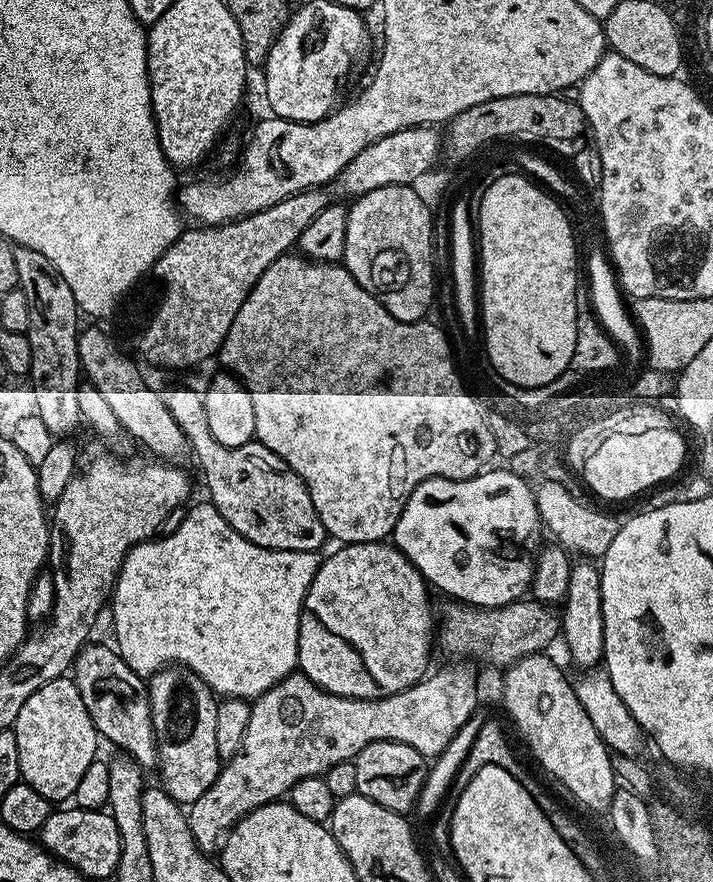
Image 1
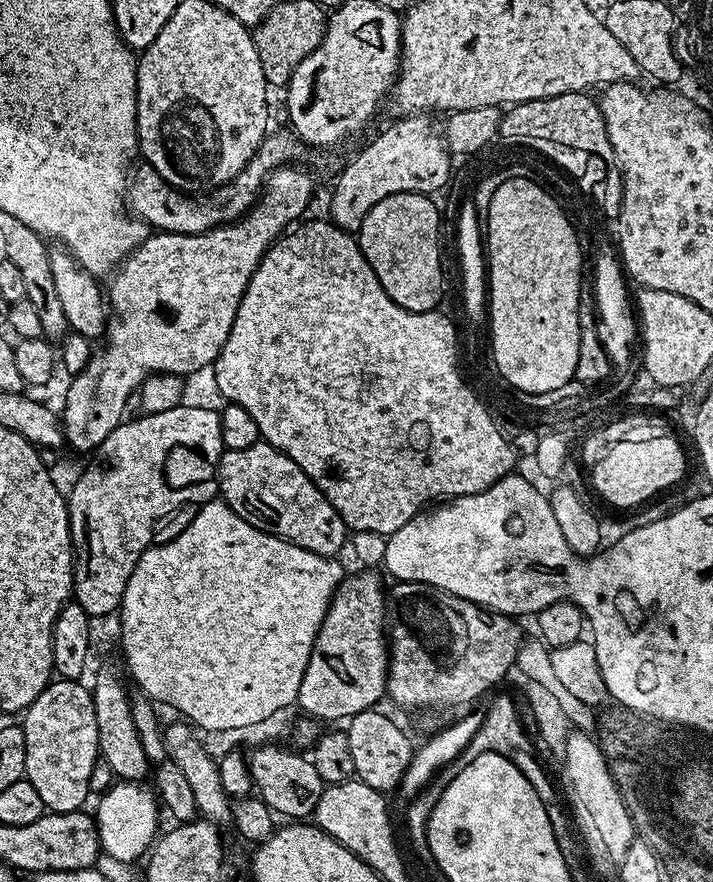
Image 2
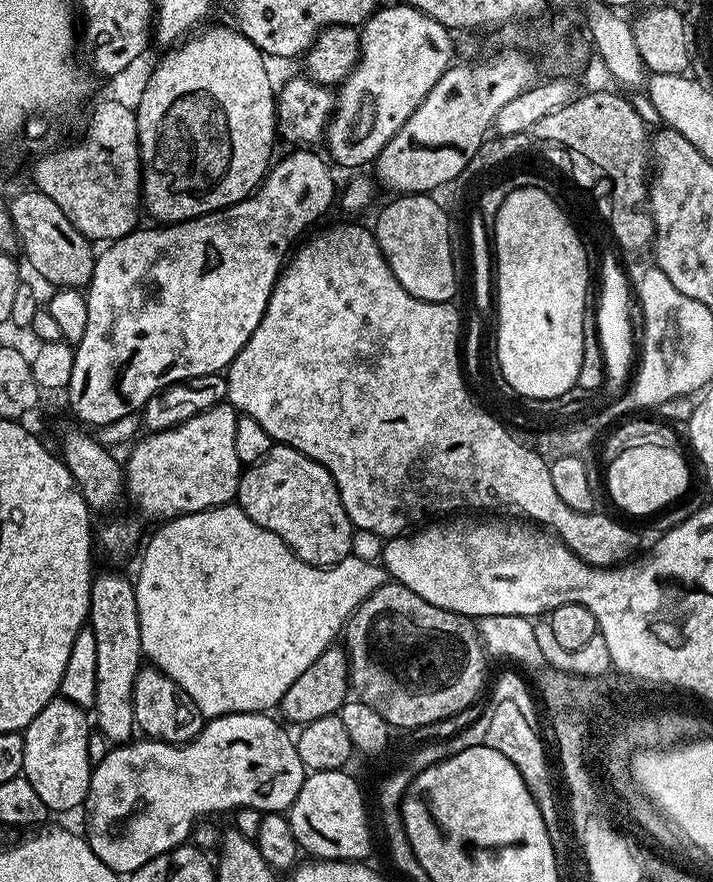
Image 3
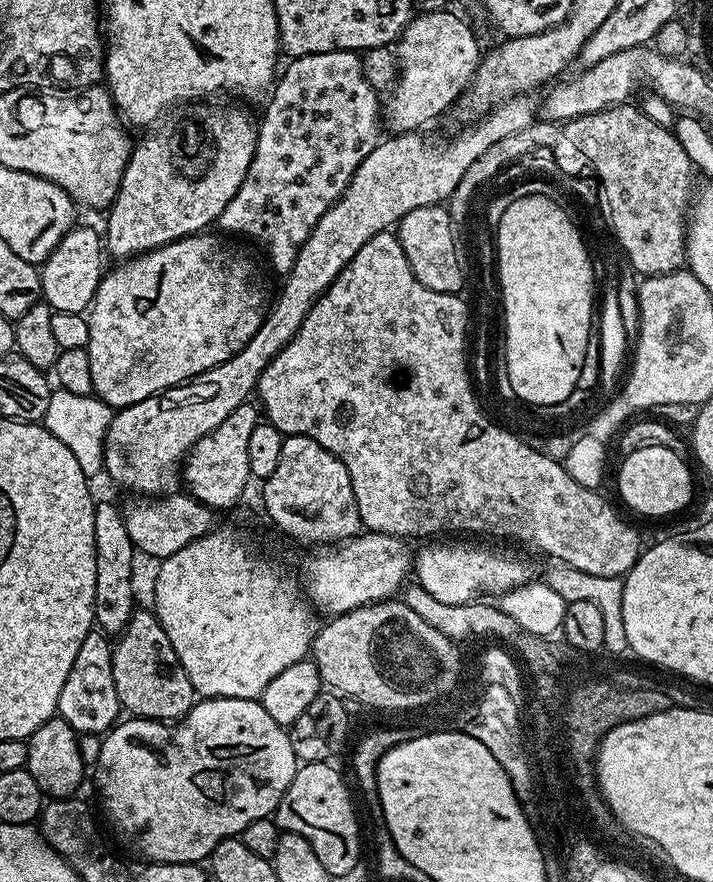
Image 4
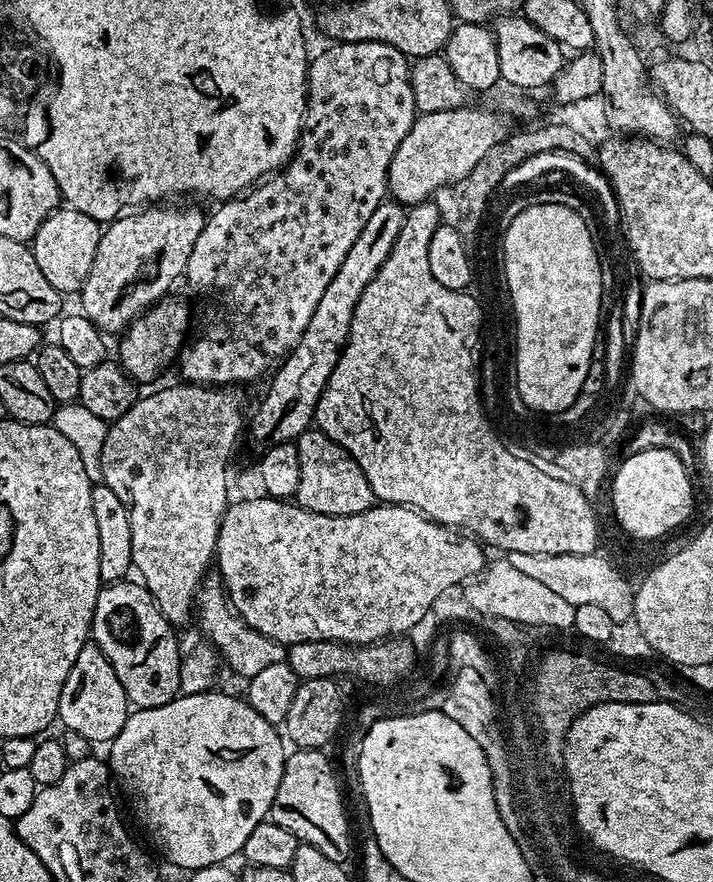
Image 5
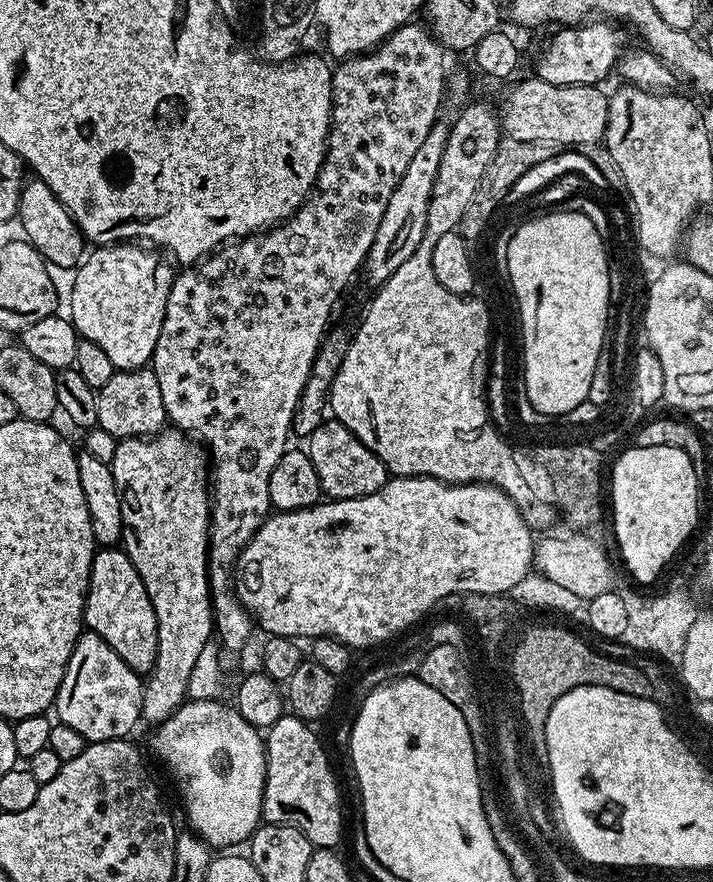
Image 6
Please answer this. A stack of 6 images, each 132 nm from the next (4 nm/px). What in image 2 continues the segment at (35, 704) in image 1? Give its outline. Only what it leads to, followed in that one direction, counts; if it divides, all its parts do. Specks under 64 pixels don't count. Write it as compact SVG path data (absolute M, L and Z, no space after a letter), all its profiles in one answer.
M53 679L34 698L34 702L22 716L22 727L26 738L26 766L24 775L38 790L45 809L50 812L78 812L85 807L90 797L90 774L100 755L98 746L98 718L94 714L94 698L89 685L80 680Z

